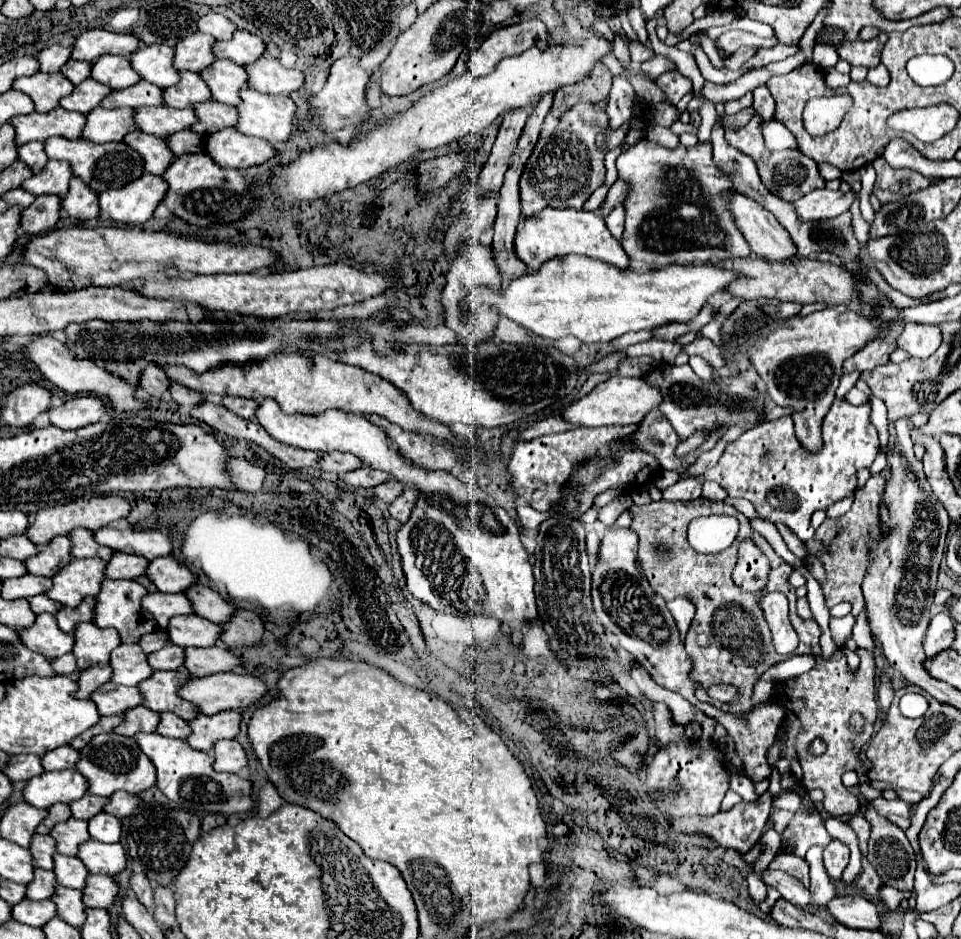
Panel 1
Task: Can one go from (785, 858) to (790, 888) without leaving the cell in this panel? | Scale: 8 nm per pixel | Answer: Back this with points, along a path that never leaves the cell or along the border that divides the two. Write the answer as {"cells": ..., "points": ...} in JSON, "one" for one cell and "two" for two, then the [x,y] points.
{"cells":"two","points":[[769,867],[771,870],[785,871],[788,875],[799,879],[809,888]]}

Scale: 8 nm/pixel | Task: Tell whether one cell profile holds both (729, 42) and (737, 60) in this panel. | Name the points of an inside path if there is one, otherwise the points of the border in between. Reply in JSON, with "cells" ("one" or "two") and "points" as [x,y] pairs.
{"cells":"two","points":[[725,62],[726,59],[728,59],[728,57],[731,57],[740,47],[746,46],[749,48],[753,48]]}

